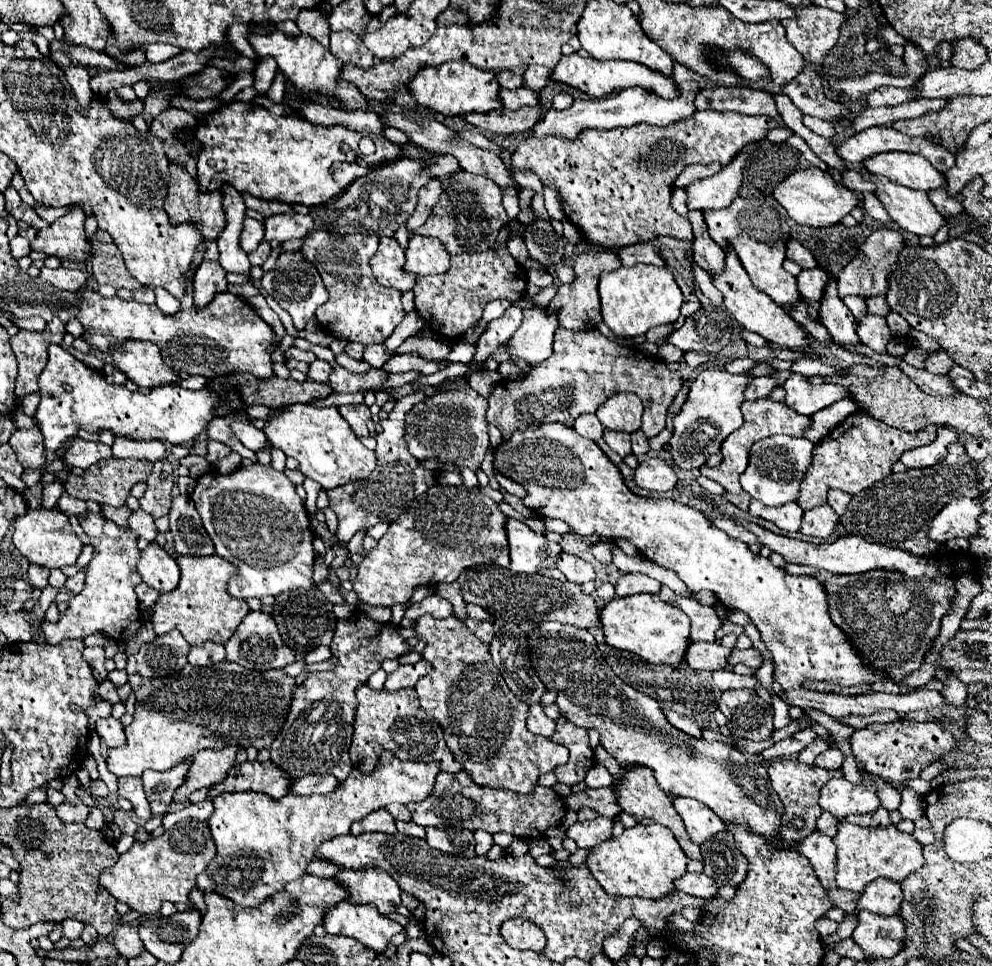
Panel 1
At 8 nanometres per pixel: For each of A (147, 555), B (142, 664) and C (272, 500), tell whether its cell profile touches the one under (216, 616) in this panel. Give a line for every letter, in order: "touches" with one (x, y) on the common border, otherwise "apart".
A: touches (178, 580)
B: touches (180, 635)
C: touches (230, 576)

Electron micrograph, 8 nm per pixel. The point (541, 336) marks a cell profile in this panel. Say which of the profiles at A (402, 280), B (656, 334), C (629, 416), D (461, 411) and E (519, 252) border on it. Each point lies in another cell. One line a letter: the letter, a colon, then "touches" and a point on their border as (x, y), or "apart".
A: apart
B: apart
C: apart
D: apart
E: apart

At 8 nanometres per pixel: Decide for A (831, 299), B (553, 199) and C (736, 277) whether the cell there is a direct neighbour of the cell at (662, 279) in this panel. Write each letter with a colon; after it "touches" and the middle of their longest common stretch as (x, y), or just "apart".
A: apart
B: apart
C: apart

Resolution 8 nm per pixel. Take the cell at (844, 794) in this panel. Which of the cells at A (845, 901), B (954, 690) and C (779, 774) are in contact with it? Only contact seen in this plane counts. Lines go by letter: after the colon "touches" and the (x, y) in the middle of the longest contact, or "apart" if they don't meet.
A: apart
B: apart
C: touches (822, 788)

